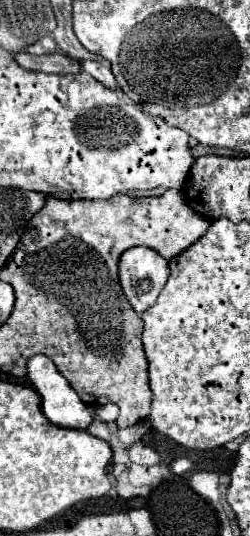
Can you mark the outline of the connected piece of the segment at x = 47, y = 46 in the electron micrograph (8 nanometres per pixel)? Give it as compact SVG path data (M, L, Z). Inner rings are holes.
M44 36L42 40L38 40L38 44L36 44L36 46L30 46L26 52L36 54L36 56L42 56L42 54L52 54L52 52L56 52L56 42L52 40L52 36Z

